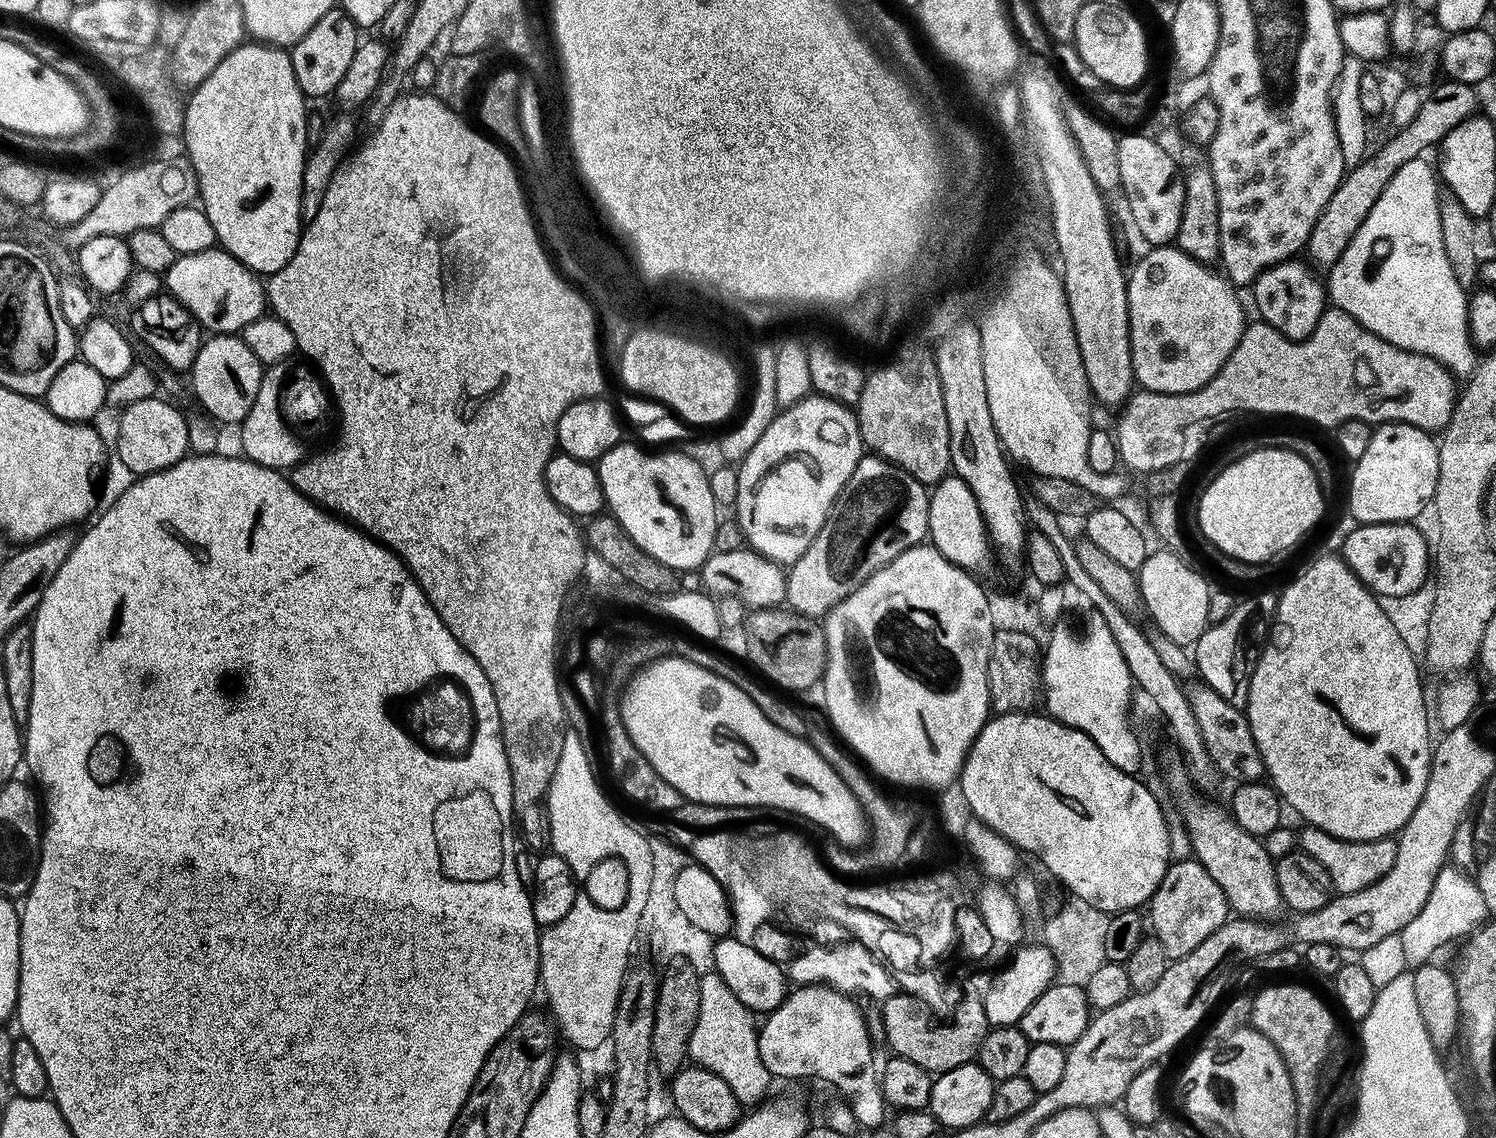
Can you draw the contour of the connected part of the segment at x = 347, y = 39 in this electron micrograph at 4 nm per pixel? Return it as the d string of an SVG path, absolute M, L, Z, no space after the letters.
M337 6L326 10L302 38L291 45L290 55L294 66L294 78L298 78L298 86L303 90L305 97L329 96L336 91L336 87L350 70L350 62L354 59L354 50L362 39L361 29L352 21L350 14Z

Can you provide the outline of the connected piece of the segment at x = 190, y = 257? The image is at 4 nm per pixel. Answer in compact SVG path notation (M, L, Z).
M219 246L194 254L177 255L168 271L163 273L162 284L167 295L173 296L183 308L190 310L190 314L199 322L201 329L212 334L243 333L245 326L254 322L259 316L265 315L266 312L266 288L261 277Z

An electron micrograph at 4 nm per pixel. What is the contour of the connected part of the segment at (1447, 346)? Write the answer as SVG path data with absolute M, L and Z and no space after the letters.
M1421 158L1406 162L1394 178L1390 178L1378 202L1374 202L1370 214L1366 214L1366 222L1358 226L1354 238L1350 238L1350 246L1346 246L1336 265L1327 273L1326 292L1335 307L1353 316L1378 338L1402 350L1434 358L1453 375L1468 376L1478 363L1468 328L1469 297L1448 263L1439 226L1438 176L1433 165L1431 168L1426 161Z

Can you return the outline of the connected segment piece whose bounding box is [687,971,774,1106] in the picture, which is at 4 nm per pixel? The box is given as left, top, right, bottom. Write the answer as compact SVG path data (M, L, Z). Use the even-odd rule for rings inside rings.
M716 971L701 975L700 988L701 1004L698 1006L696 1025L690 1034L687 1059L693 1065L718 1074L718 1078L722 1078L722 1082L734 1090L741 1105L757 1105L765 1099L763 1096L768 1092L768 1083L774 1080L760 1057L757 1021L752 1021L755 1020L753 1013L742 1006L734 994L730 994L730 986L722 982Z

